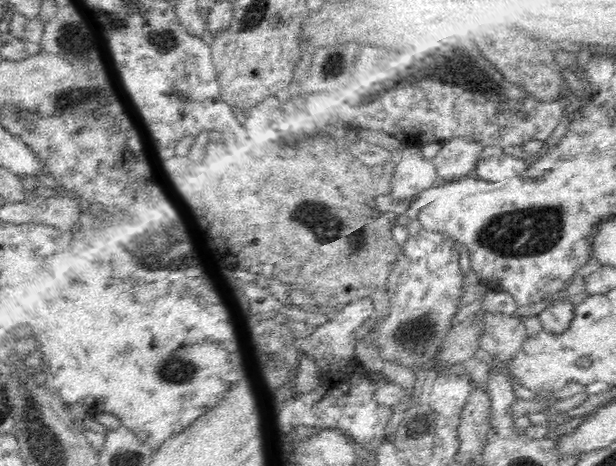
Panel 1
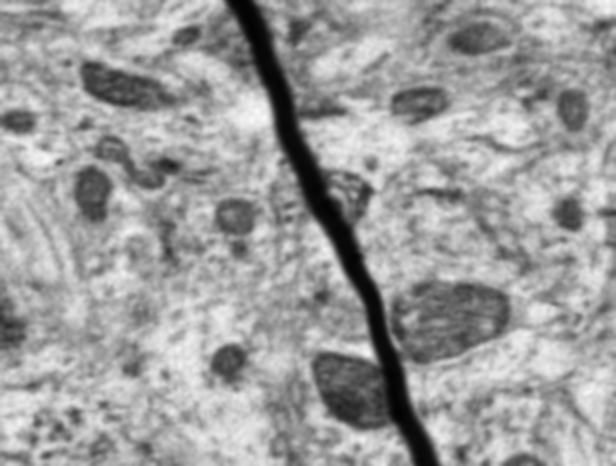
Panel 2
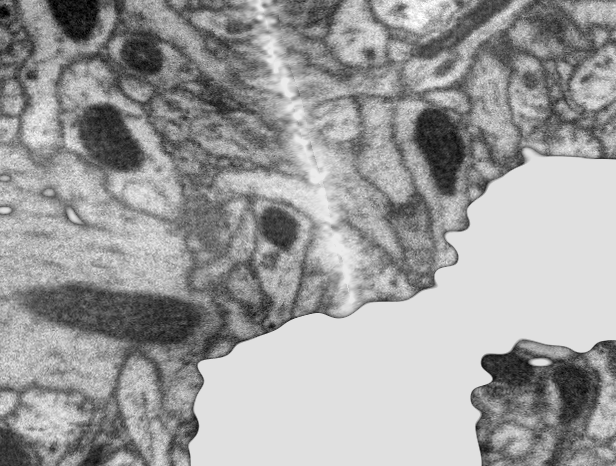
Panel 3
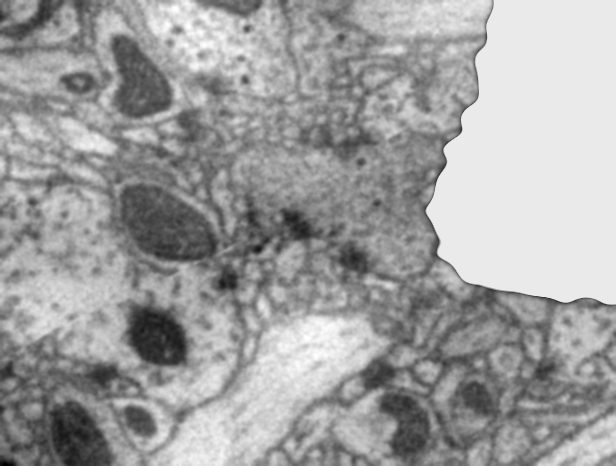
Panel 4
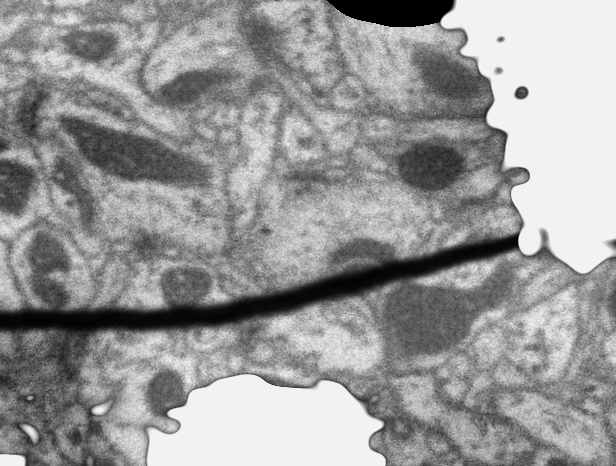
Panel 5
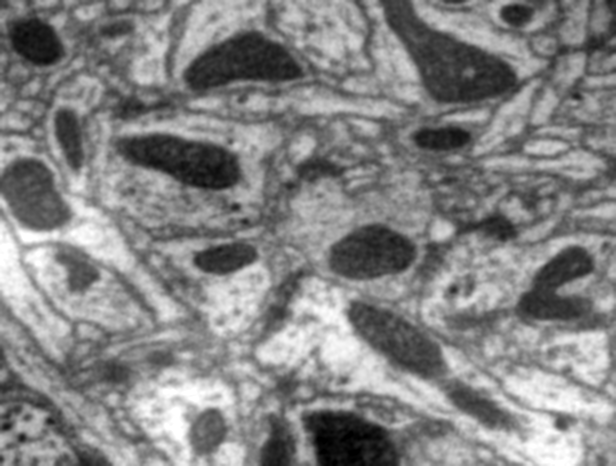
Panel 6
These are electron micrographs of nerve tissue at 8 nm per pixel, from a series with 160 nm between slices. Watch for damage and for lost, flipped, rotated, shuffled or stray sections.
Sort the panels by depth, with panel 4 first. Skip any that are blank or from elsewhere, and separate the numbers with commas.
4, 1, 2, 5, 6, 3

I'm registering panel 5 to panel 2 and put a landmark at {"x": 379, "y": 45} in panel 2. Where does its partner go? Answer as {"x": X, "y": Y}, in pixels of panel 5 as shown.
{"x": 387, "y": 99}

